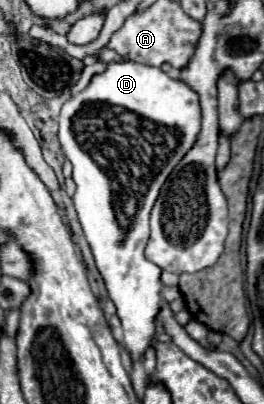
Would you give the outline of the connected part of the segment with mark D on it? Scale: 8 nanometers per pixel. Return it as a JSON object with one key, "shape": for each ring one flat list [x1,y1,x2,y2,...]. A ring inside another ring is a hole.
{"shape":[[134,61,110,63,104,73,92,77,92,83,70,101,64,103,60,113,58,139,64,155,74,165,74,181,78,185,74,193,74,205,86,241,90,243,96,267,106,283,108,295,116,305,118,317,124,329,124,343,132,353,132,359,140,359,148,345,154,343,156,315,160,311,160,267,144,257,148,243,150,209,160,193,160,187,180,163,180,159,194,147,200,133,200,105,198,95,184,81,168,77,158,67,140,65],[118,213,124,213,128,227,118,225]]}

